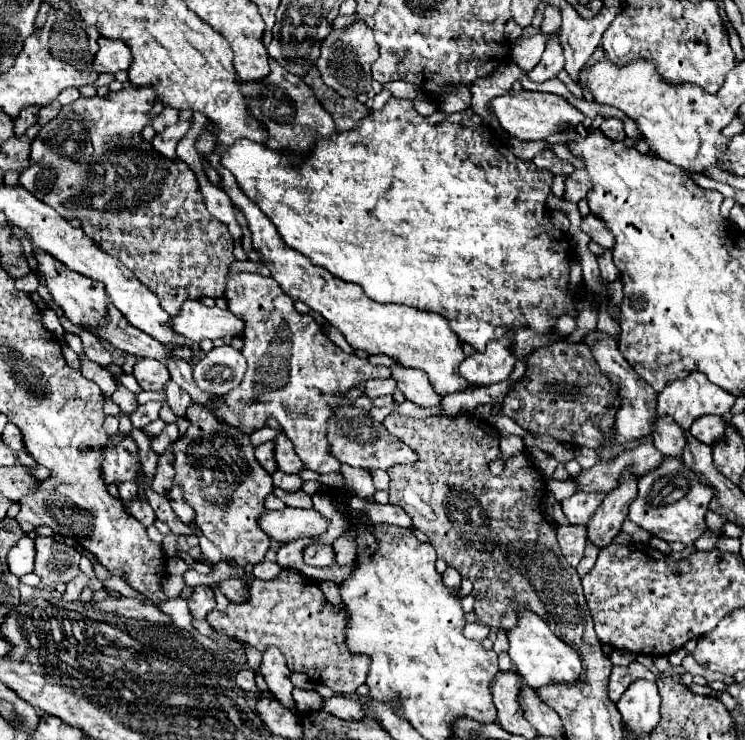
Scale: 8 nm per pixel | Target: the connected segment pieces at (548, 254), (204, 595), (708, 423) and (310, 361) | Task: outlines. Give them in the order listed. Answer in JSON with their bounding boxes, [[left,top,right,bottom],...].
[[222,98,578,360],[188,586,216,618],[690,416,726,444],[208,272,392,474]]

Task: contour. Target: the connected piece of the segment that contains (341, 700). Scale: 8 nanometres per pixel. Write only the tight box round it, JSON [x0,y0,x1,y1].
[324,696,366,722]

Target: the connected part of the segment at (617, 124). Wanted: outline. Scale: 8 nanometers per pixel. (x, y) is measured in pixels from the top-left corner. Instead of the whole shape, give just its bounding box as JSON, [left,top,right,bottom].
[598,118,626,142]

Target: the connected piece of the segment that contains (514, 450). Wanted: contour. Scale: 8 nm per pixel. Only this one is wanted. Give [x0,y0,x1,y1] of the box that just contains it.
[500,434,524,458]

